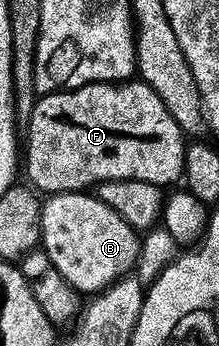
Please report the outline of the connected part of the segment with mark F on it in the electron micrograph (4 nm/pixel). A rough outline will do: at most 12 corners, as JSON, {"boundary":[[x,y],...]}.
{"boundary":[[140,79],[38,96],[23,173],[45,195],[185,171]]}

